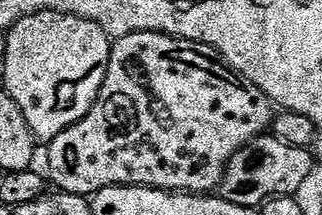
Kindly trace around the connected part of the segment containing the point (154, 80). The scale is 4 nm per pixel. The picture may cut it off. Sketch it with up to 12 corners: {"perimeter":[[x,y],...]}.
{"perimeter":[[117,37],[46,177],[219,190],[272,101],[197,41]]}

